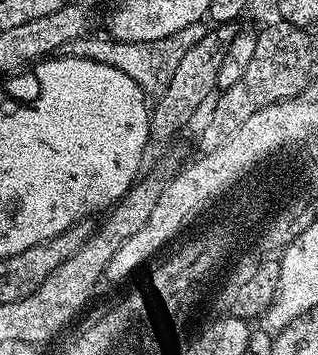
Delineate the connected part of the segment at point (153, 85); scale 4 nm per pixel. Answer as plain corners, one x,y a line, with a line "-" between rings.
204,24
188,25
183,27
183,31
175,31
175,35
167,35
167,39
155,39
154,41
144,41
143,43
131,43
130,41
114,41
108,36
90,35
67,43
60,49
62,57
78,57
79,59
91,59
95,63
105,63
107,67
115,67
123,71
150,98
156,99
163,91
167,91
167,83
171,83
171,75
179,68
179,62
183,60
183,55
203,39
207,29

